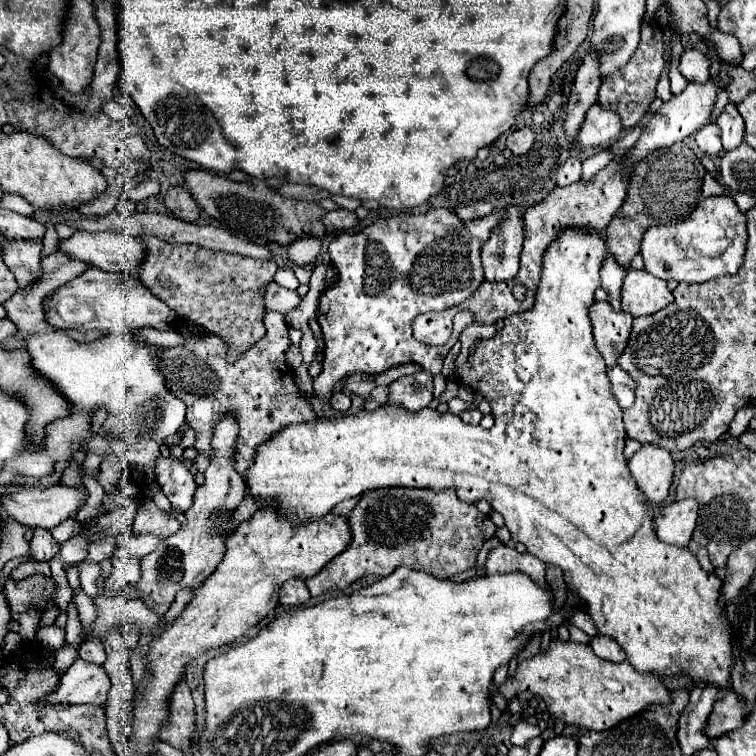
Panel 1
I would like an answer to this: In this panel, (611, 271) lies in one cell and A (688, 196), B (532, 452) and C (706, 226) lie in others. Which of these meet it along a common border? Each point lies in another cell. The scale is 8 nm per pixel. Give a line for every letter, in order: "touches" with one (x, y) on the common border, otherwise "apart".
A: touches (617, 261)
B: touches (599, 272)
C: apart

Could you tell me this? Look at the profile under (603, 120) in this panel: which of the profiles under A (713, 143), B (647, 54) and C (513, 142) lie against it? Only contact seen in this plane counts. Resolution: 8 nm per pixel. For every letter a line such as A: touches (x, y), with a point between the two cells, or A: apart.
A: apart
B: touches (615, 113)
C: apart

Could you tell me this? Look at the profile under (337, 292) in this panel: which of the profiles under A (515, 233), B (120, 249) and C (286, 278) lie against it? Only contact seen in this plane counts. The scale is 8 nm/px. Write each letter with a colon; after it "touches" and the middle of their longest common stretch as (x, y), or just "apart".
A: touches (486, 241)
B: apart
C: apart

